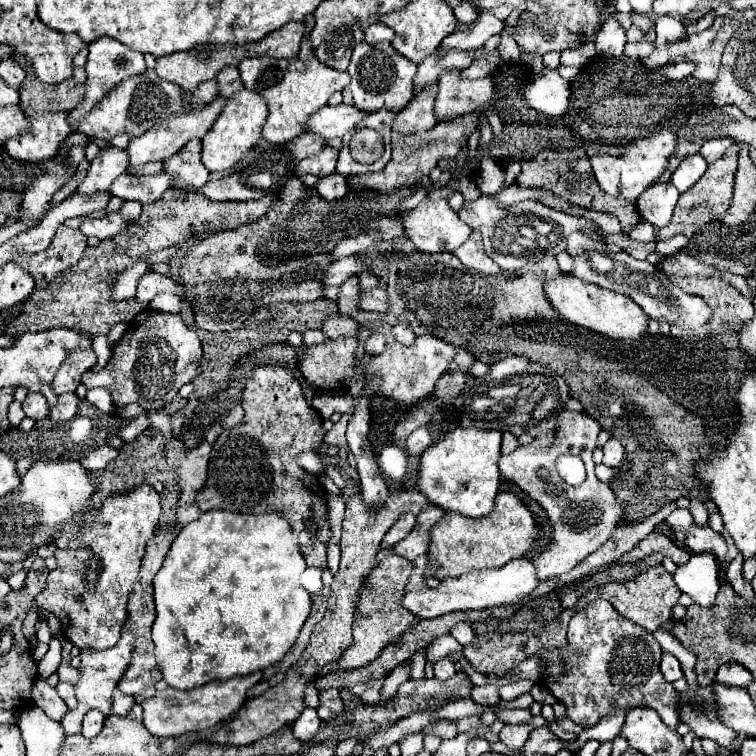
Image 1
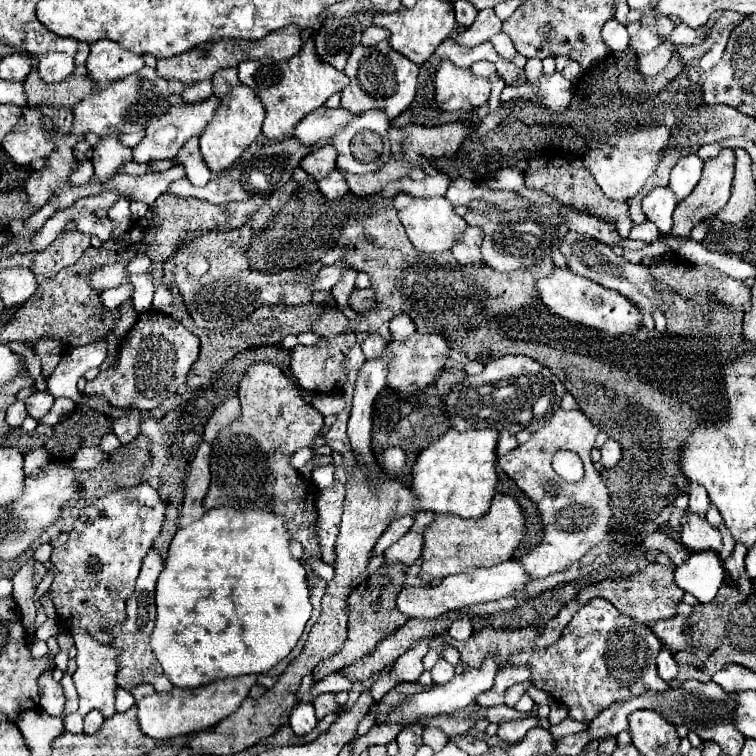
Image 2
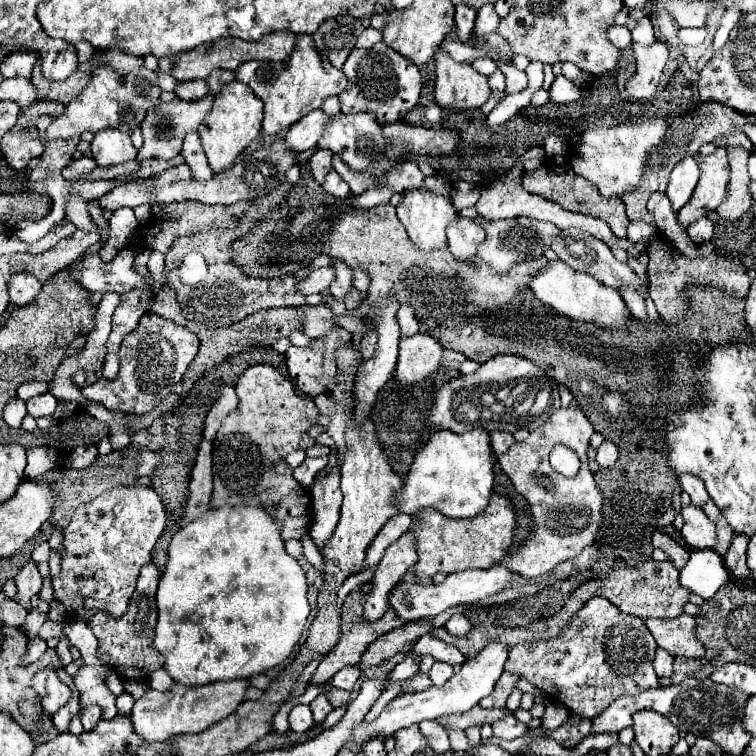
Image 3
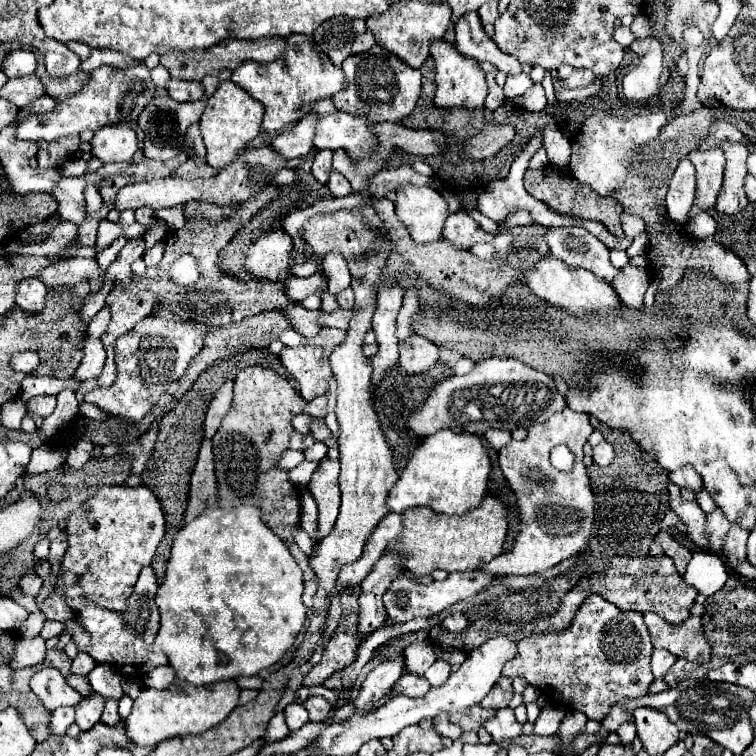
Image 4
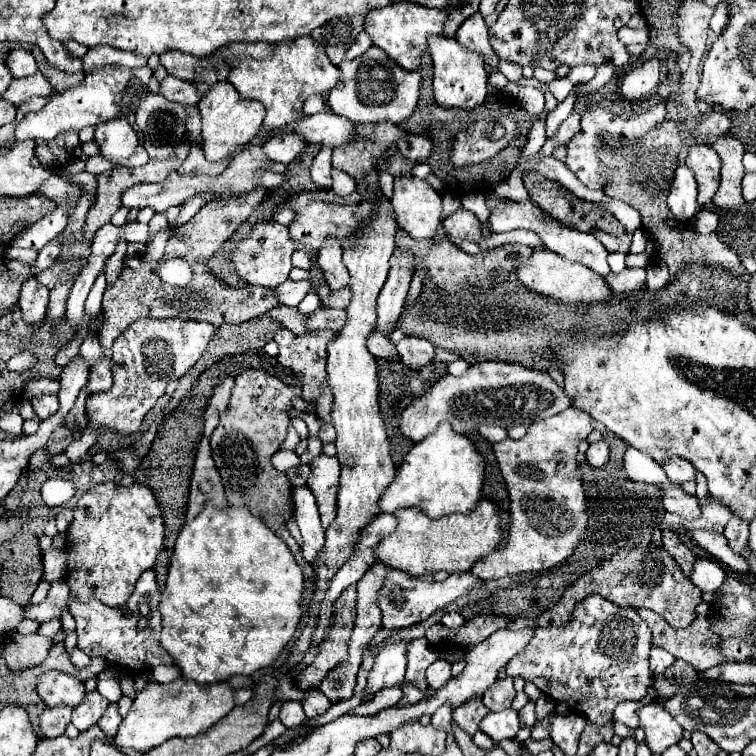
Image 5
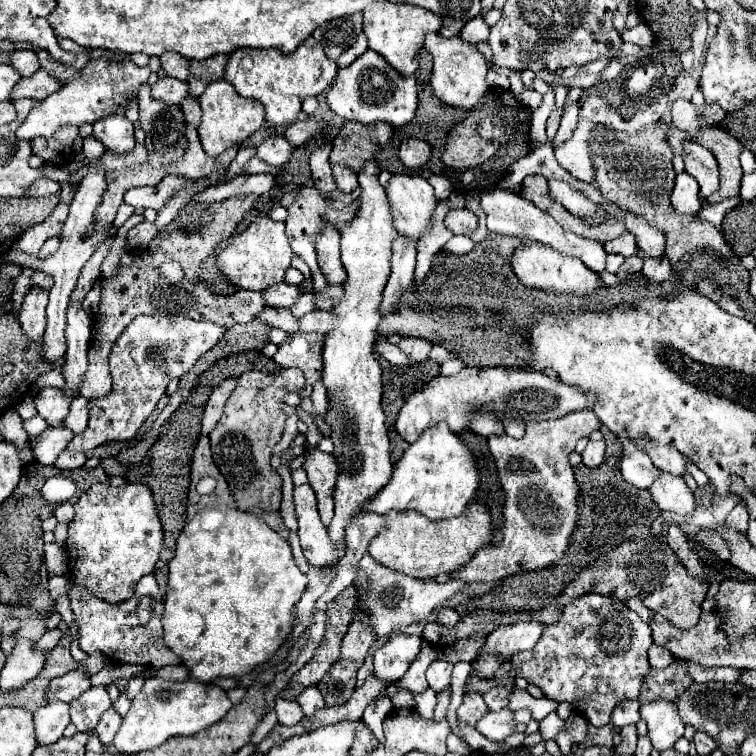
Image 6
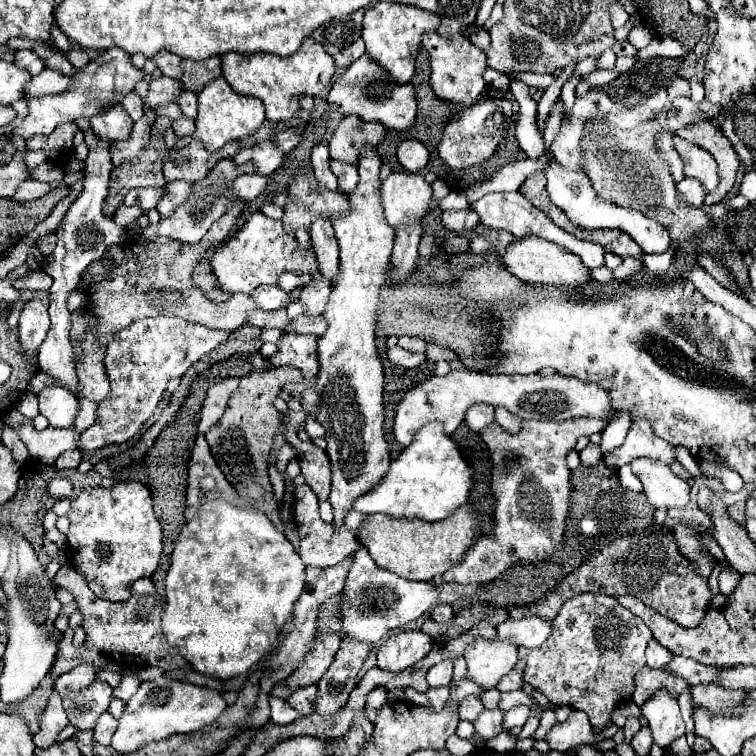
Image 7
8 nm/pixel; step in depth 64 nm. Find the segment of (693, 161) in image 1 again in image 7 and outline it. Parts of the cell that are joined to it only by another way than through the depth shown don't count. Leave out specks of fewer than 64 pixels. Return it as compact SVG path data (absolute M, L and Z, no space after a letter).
M684 178L684 180L676 186L676 190L678 190L678 196L680 196L684 202L688 202L688 204L692 204L692 206L696 206L696 208L702 206L704 196L706 196L704 184L702 184L700 180L694 180L694 178Z

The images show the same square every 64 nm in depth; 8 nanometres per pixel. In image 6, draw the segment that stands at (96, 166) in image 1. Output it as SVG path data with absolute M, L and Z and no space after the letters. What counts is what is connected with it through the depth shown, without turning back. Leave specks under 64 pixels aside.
M110 114L94 122L94 138L98 138L108 150L128 152L134 148L134 124L124 114Z

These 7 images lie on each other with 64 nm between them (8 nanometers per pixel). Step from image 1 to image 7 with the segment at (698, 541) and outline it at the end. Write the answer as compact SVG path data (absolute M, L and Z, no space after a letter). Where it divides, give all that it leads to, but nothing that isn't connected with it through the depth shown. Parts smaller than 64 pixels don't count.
M634 458L632 468L634 474L640 478L642 492L652 506L686 508L686 504L690 502L688 482L674 476L664 462L652 458Z

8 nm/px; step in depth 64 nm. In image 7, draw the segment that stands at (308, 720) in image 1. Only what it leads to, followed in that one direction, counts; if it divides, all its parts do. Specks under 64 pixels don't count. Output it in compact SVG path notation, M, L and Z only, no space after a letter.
M276 696L270 698L270 710L272 710L270 720L274 724L292 724L294 720L300 718L300 714L290 704L286 704L286 700L276 698Z

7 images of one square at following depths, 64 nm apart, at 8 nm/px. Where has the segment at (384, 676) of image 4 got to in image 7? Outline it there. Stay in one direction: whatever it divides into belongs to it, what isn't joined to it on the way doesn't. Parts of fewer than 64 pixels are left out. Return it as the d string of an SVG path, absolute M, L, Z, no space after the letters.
M408 630L390 636L378 650L378 668L388 672L400 672L422 660L434 646L434 640L420 632Z

